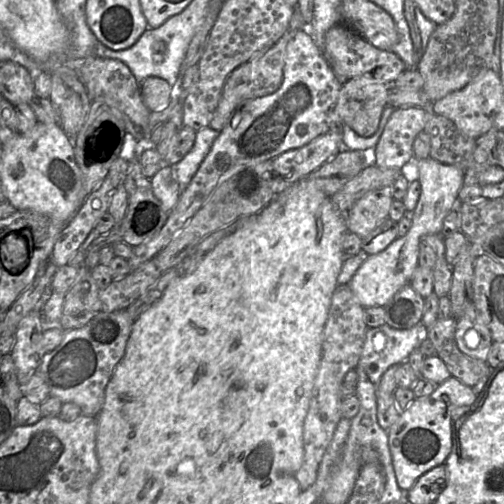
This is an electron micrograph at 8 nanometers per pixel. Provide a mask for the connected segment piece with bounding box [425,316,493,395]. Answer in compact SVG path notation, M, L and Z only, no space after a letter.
M454 317L438 318L427 328L425 337L436 350L436 355L446 364L451 376L456 377L475 394L480 395L491 375L491 369L485 361L466 356L458 348L455 339Z

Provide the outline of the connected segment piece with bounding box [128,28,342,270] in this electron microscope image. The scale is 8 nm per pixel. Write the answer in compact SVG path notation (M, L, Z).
M308 28L295 32L286 48L281 86L274 93L244 101L219 131L208 154L189 184L181 191L178 202L169 212L162 228L151 238L132 248L128 259L131 270L156 256L200 209L221 177L232 167L272 160L288 150L300 148L316 137L339 128L336 104L342 84L314 43Z

